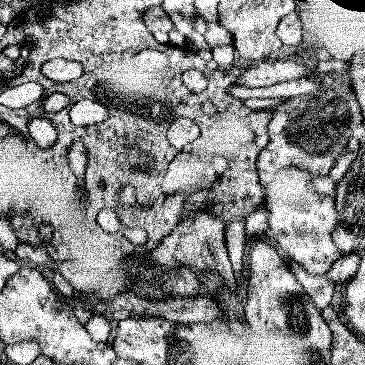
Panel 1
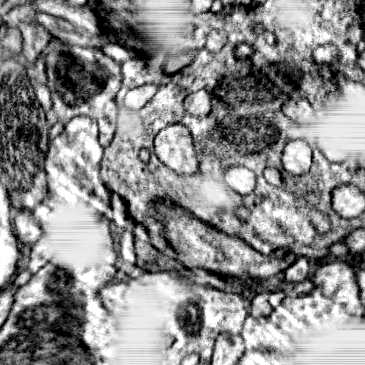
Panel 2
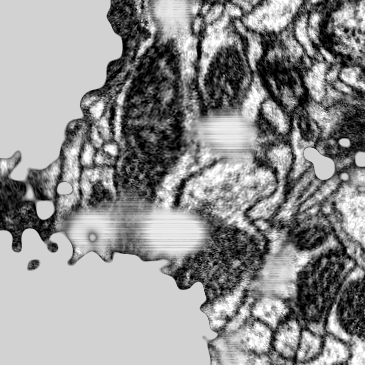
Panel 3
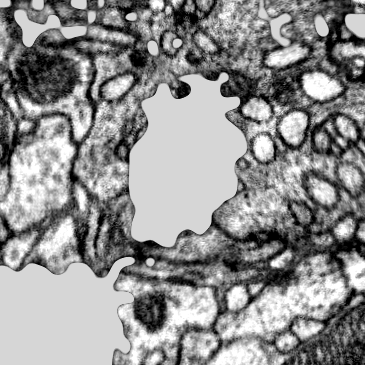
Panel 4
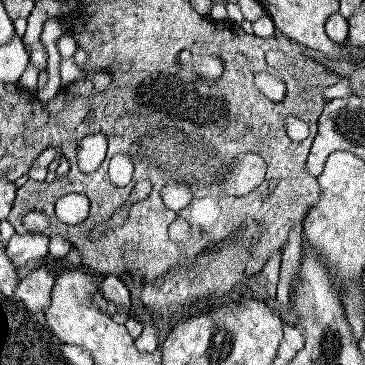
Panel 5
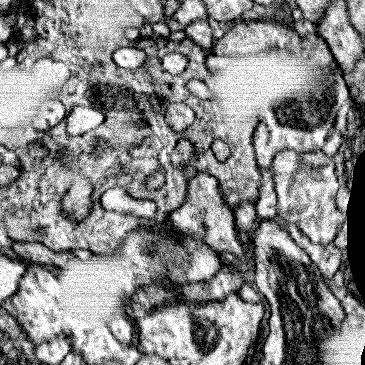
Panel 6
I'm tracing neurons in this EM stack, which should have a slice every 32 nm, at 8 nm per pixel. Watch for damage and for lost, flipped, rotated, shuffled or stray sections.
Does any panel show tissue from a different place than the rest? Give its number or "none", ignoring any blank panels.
3

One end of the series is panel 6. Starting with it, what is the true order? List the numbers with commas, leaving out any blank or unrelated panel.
6, 1, 4, 2, 5

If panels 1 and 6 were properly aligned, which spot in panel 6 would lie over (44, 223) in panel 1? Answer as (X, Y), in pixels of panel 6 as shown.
(38, 224)

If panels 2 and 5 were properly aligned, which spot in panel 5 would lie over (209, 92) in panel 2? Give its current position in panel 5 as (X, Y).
(230, 115)

